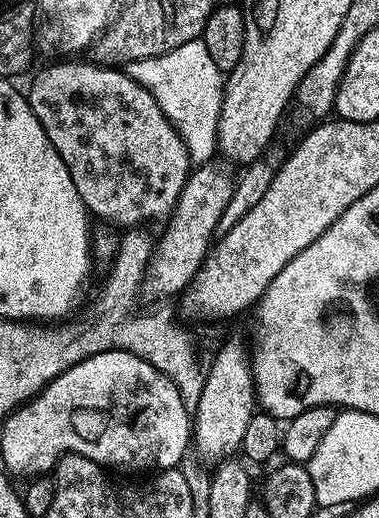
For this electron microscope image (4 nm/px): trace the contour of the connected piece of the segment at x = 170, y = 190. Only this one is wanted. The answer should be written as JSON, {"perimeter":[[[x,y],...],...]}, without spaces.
{"perimeter":[[[59,60],[47,67],[31,82],[31,91],[25,97],[33,116],[45,128],[45,136],[53,148],[65,160],[69,176],[87,205],[88,211],[115,226],[135,228],[138,222],[151,222],[154,218],[166,219],[179,203],[181,192],[193,163],[186,145],[175,130],[157,101],[149,91],[124,72],[106,70],[103,66],[90,66],[79,60]]]}

